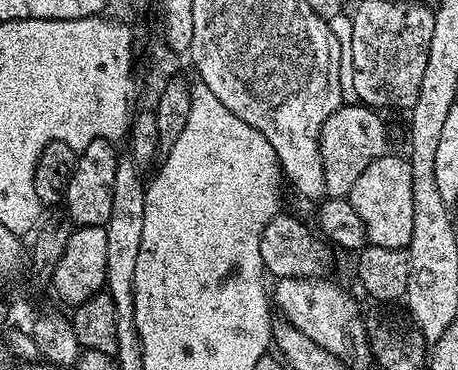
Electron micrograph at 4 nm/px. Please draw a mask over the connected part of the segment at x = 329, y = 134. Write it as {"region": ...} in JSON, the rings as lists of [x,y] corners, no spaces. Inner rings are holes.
{"region":[[[344,105],[325,121],[319,138],[319,148],[323,158],[323,175],[327,178],[326,194],[333,199],[350,196],[353,185],[357,185],[357,177],[369,169],[377,157],[388,154],[387,127],[378,110],[362,105]]]}

